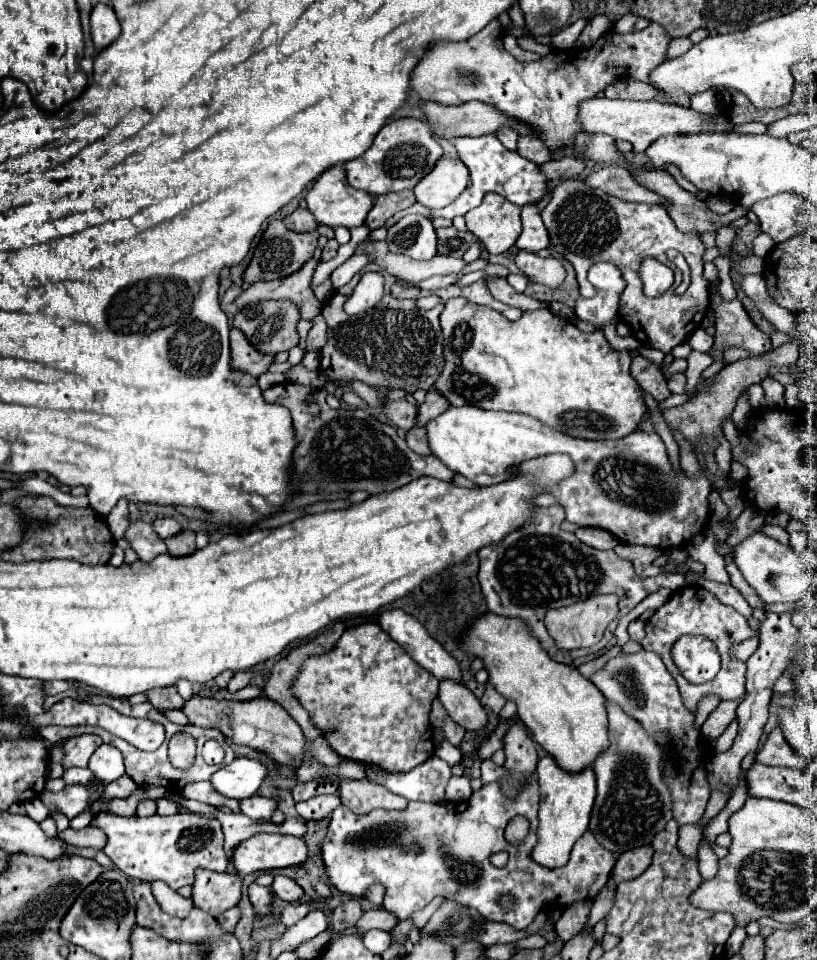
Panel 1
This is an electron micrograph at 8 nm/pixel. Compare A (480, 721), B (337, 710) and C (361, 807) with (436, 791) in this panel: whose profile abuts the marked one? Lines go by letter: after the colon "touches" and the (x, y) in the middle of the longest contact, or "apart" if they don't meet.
A: apart
B: touches (401, 771)
C: touches (388, 788)

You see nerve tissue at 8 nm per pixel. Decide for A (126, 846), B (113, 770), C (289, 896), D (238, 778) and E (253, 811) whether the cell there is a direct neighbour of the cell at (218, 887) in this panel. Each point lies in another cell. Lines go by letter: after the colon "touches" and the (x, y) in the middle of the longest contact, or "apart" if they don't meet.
A: touches (206, 869)
B: apart
C: apart
D: apart
E: apart

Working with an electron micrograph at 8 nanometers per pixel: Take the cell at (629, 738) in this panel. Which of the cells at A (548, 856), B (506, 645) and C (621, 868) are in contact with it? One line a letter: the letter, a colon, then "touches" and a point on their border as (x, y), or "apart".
A: touches (594, 798)
B: touches (608, 734)
C: touches (635, 847)

